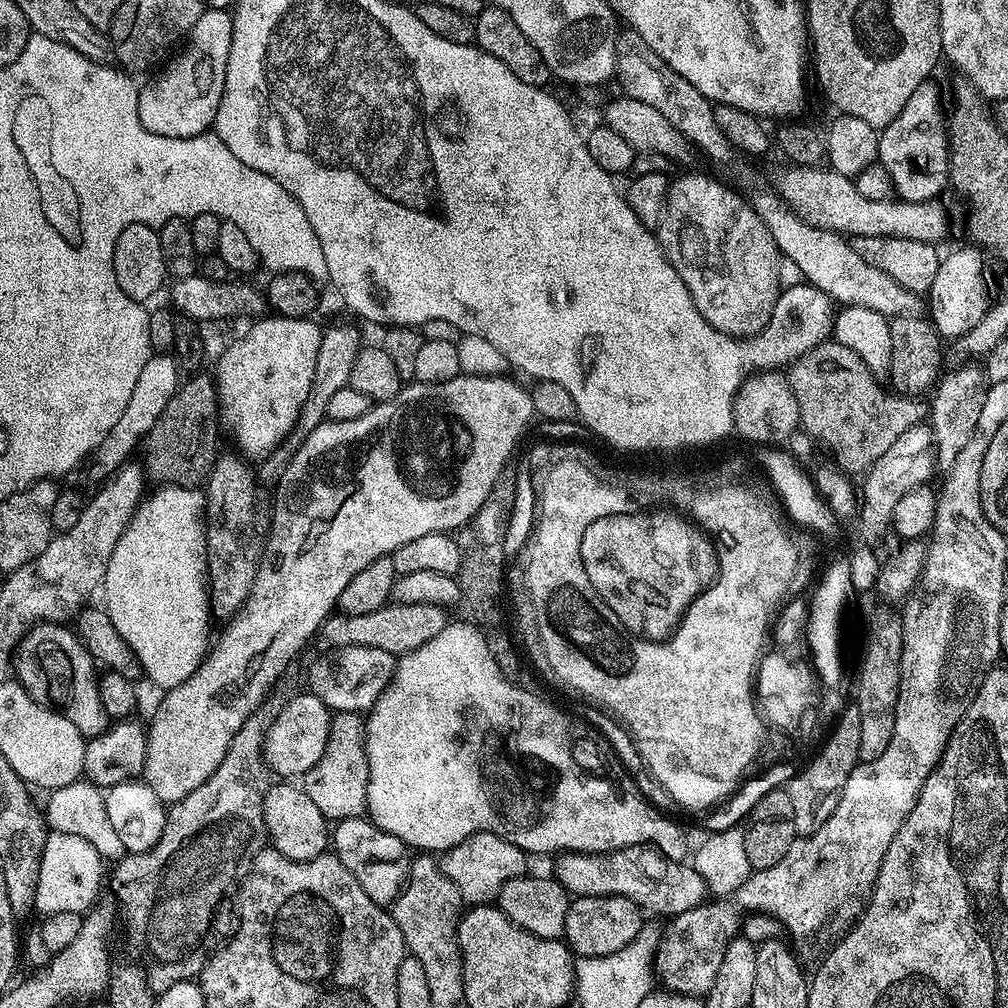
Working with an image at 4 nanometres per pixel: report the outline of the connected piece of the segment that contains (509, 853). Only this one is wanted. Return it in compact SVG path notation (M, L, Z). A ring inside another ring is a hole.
M476 832L439 857L440 869L454 886L458 886L461 901L468 906L491 905L506 882L529 871L528 860L526 853L514 846L514 842L506 842L506 838L498 838L498 834L489 832Z

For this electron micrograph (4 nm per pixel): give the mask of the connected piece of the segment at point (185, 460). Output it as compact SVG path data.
M189 375L170 398L162 418L154 422L146 437L148 460L146 468L160 479L160 482L175 482L182 488L196 488L203 485L218 459L216 452L216 408L218 389L211 375Z

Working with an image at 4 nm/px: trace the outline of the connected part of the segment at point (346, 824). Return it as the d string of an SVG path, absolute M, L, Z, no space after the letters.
M355 816L339 821L331 829L330 844L342 866L346 866L350 874L354 874L358 886L366 890L374 903L381 906L391 905L404 889L404 882L408 879L410 849L401 840L394 838L394 834L373 824L371 819Z

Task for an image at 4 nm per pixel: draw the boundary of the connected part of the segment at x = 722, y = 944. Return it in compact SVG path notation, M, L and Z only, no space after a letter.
M705 902L694 910L686 910L686 914L678 914L667 921L668 929L663 929L660 947L656 950L655 971L668 992L676 992L679 996L703 997L714 986L714 978L718 978L718 966L722 966L722 954L726 954L726 946L734 938L732 932L732 908L728 904L712 904Z

